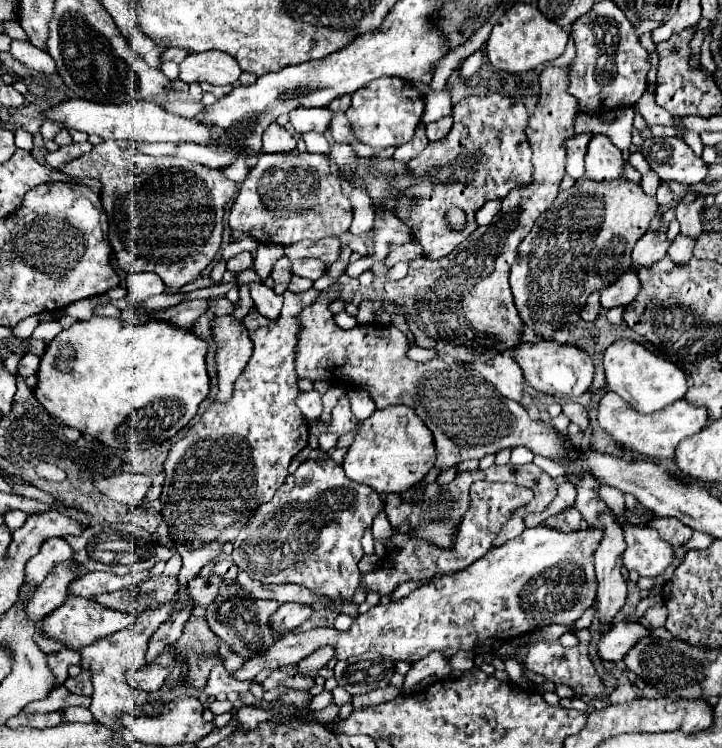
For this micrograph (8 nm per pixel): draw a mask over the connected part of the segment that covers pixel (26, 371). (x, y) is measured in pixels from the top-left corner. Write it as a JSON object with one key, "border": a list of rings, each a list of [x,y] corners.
{"border":[[[26,353],[20,363],[18,363],[18,375],[22,377],[28,377],[28,375],[34,375],[38,371],[38,365],[40,365],[40,357],[32,355],[32,353]]]}

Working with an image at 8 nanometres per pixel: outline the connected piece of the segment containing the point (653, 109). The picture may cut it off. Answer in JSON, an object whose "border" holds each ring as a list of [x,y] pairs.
{"border":[[[644,93],[644,97],[638,101],[638,109],[648,125],[672,125],[674,123],[674,117],[664,107],[660,107],[654,101],[654,95],[650,93]]]}

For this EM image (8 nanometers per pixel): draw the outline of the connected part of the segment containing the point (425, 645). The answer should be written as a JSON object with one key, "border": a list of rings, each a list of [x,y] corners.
{"border":[[[540,525],[538,529],[526,529],[516,539],[506,541],[504,545],[488,551],[478,563],[472,563],[466,571],[454,575],[442,575],[432,579],[430,583],[414,589],[408,597],[398,603],[376,605],[368,613],[358,615],[348,631],[338,631],[334,627],[316,627],[310,631],[288,631],[266,651],[266,655],[258,659],[246,659],[244,667],[234,675],[236,679],[254,679],[264,667],[278,669],[284,665],[294,665],[298,659],[314,653],[318,647],[330,645],[334,647],[336,659],[348,659],[352,655],[362,655],[366,651],[376,651],[382,657],[390,657],[392,661],[416,663],[424,659],[432,651],[440,651],[446,657],[452,657],[456,651],[472,651],[484,639],[512,641],[524,633],[532,633],[534,629],[542,629],[550,623],[558,623],[564,627],[572,627],[582,613],[592,607],[596,601],[596,571],[592,553],[598,547],[598,531],[578,531],[578,533],[558,533],[550,527]]]}

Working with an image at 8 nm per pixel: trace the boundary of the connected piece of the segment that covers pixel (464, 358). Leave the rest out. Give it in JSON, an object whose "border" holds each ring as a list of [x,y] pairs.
{"border":[[[546,63],[540,73],[540,103],[526,127],[532,147],[534,181],[510,191],[510,195],[502,199],[502,209],[492,223],[478,227],[452,253],[440,259],[420,257],[410,261],[404,279],[386,283],[386,299],[398,303],[408,313],[406,323],[414,333],[416,345],[438,349],[444,355],[452,355],[454,361],[488,363],[502,353],[514,355],[516,347],[522,343],[524,323],[514,307],[508,277],[510,267],[518,259],[518,245],[530,233],[540,213],[554,203],[560,181],[566,175],[564,143],[574,137],[574,117],[580,111],[578,99],[568,93],[570,65],[572,63],[554,67],[552,63]]]}

